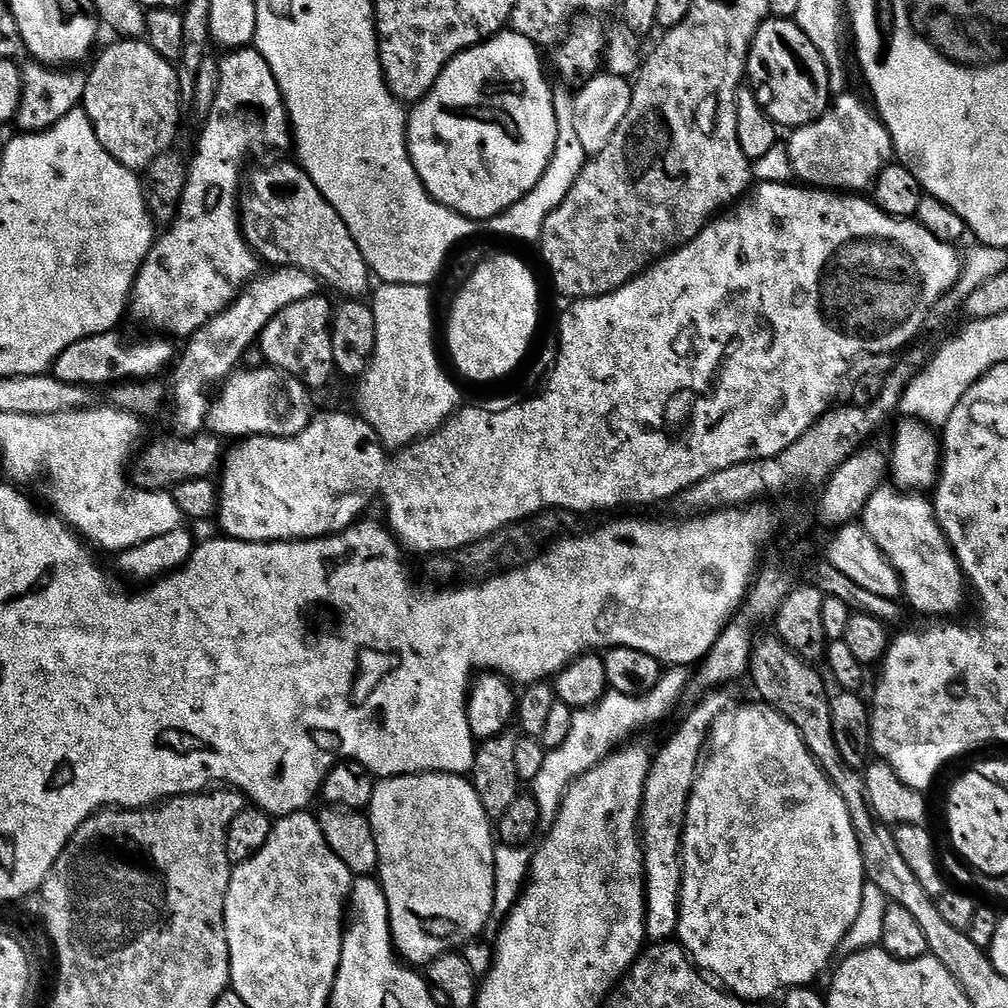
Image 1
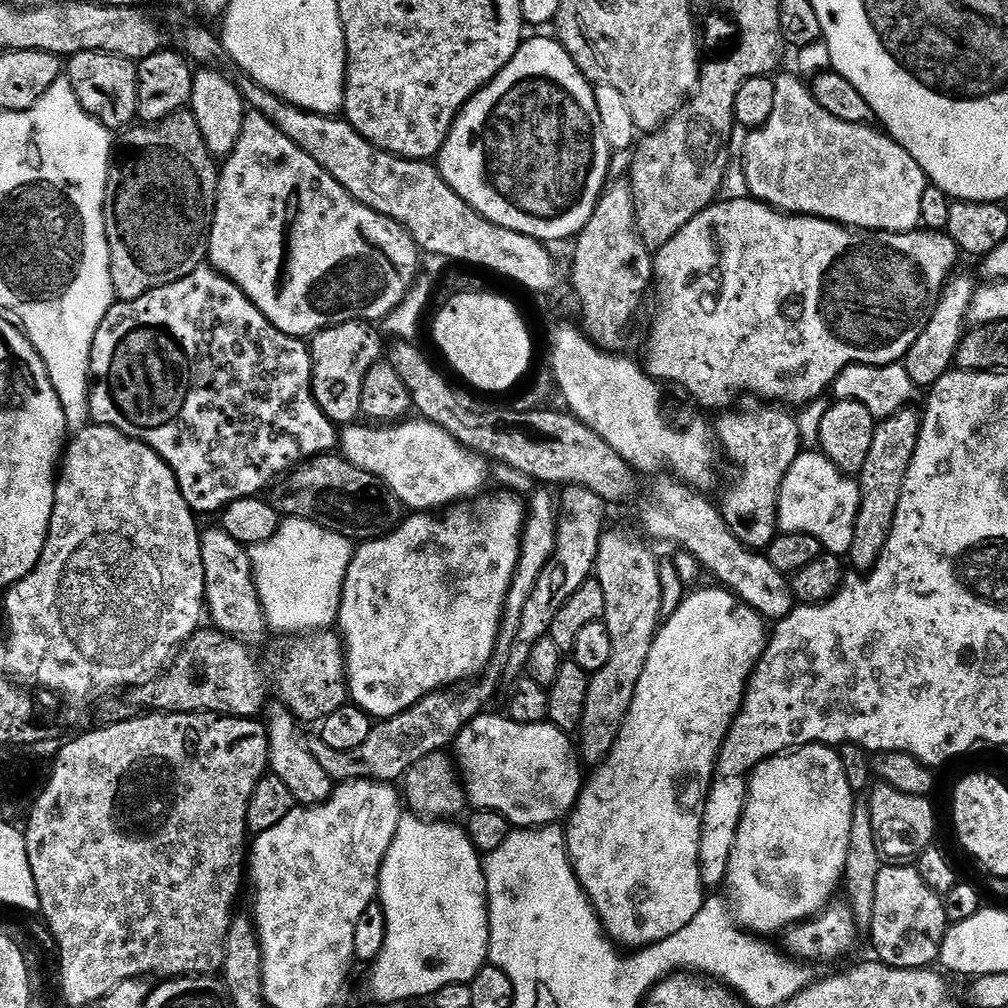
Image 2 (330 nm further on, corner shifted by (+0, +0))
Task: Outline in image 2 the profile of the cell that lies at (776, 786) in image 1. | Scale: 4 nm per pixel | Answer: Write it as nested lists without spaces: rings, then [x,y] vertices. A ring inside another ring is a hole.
[[[808,744],[799,750],[789,751],[787,754],[772,756],[762,761],[758,767],[752,769],[750,779],[746,784],[748,800],[744,804],[742,822],[738,826],[738,836],[734,838],[734,848],[730,854],[726,900],[734,913],[734,919],[741,928],[760,938],[772,938],[775,932],[783,933],[793,925],[800,924],[813,916],[819,915],[833,899],[832,891],[841,887],[846,866],[847,847],[850,845],[851,820],[857,801],[852,798],[854,790],[848,784],[846,770],[840,761],[840,753],[835,747],[827,744]]]

